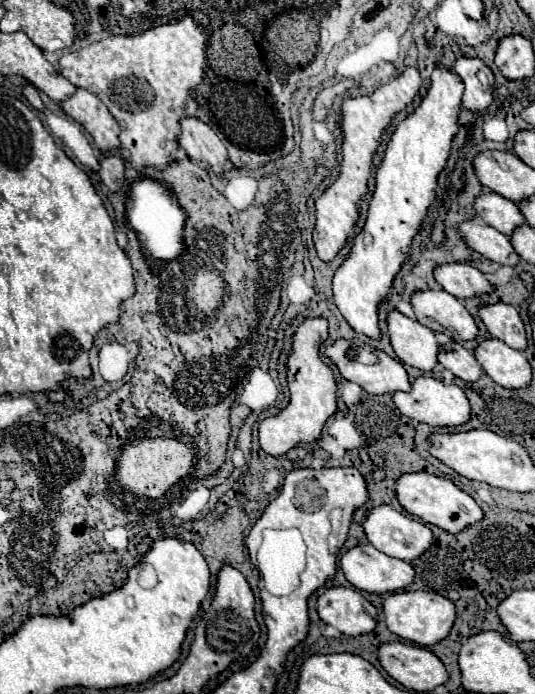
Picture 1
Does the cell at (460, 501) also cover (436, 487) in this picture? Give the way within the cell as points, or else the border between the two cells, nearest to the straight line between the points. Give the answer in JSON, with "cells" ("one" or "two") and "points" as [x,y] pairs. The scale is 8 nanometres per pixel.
{"cells":"one","points":[[450,494]]}

